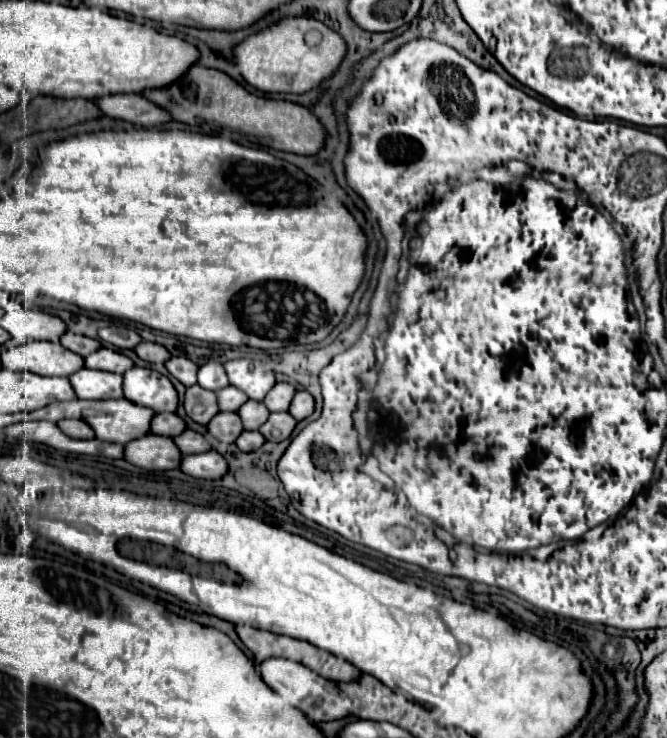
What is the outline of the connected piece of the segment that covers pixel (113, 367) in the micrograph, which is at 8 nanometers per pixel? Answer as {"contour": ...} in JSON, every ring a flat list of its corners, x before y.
{"contour":[[100,347,98,351,84,357,84,365,90,367,90,369,100,369,100,371,110,371,110,373,124,373,134,363,126,355,122,355,120,351,114,351,110,347]]}

